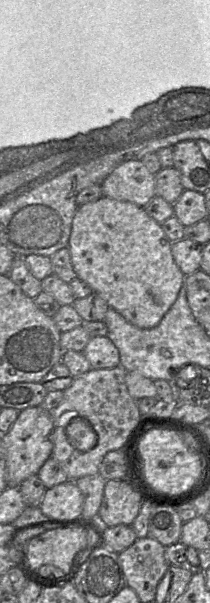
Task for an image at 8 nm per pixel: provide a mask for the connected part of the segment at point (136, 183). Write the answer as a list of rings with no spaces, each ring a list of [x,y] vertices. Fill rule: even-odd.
[[[141,161],[118,166],[101,183],[103,196],[144,207],[155,195],[155,174]]]

